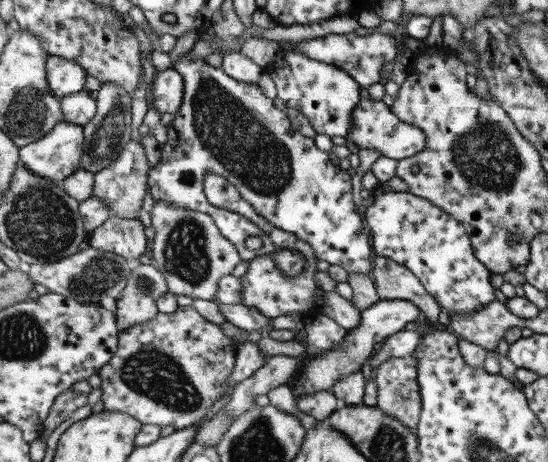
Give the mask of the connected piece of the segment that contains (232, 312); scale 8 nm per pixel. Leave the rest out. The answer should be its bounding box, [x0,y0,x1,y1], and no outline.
[215,299,271,336]

